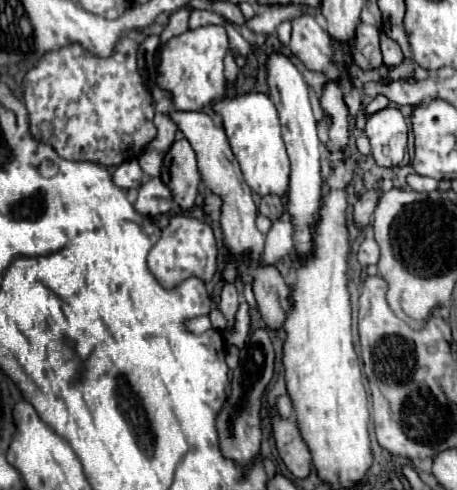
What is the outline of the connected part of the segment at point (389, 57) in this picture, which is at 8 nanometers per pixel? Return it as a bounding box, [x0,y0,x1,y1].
[381,27,403,67]

